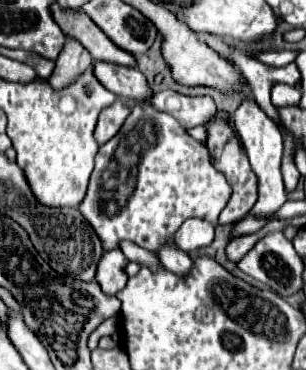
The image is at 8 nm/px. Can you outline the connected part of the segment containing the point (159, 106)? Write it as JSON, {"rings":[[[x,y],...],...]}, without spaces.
{"rings":[[[171,89],[153,93],[149,105],[153,105],[157,111],[173,115],[185,129],[207,125],[207,121],[217,111],[211,97],[185,97]]]}

